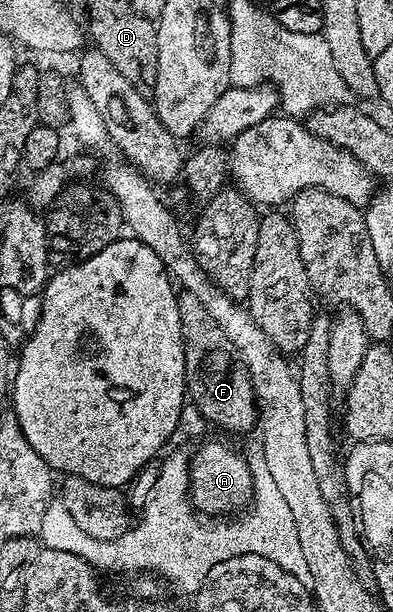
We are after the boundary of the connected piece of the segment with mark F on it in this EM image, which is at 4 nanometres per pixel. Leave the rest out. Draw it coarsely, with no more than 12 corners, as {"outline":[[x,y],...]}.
{"outline":[[179,292],[189,404],[230,433],[258,424],[246,366],[196,295]]}

